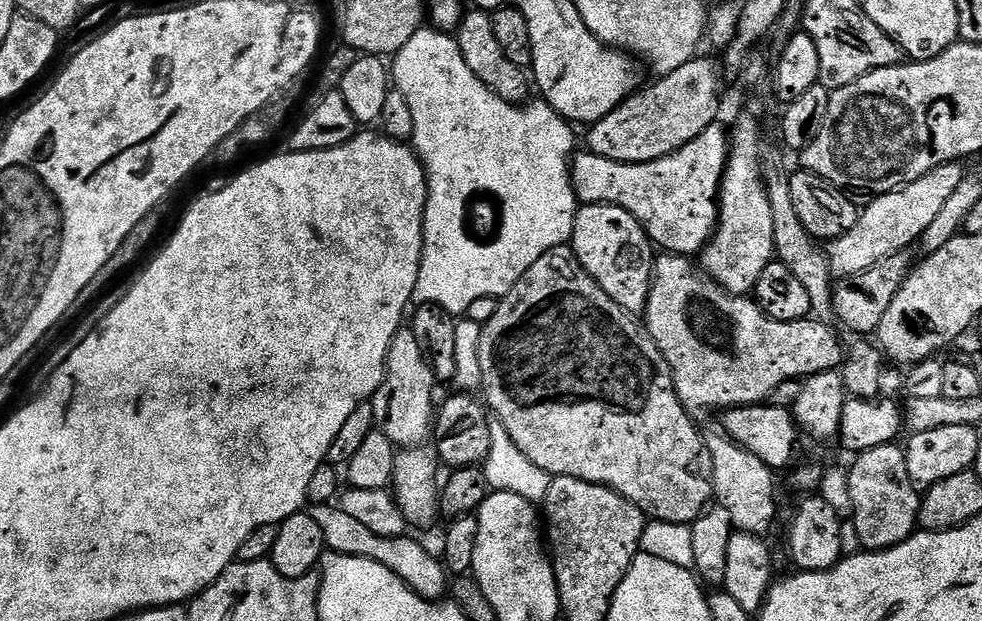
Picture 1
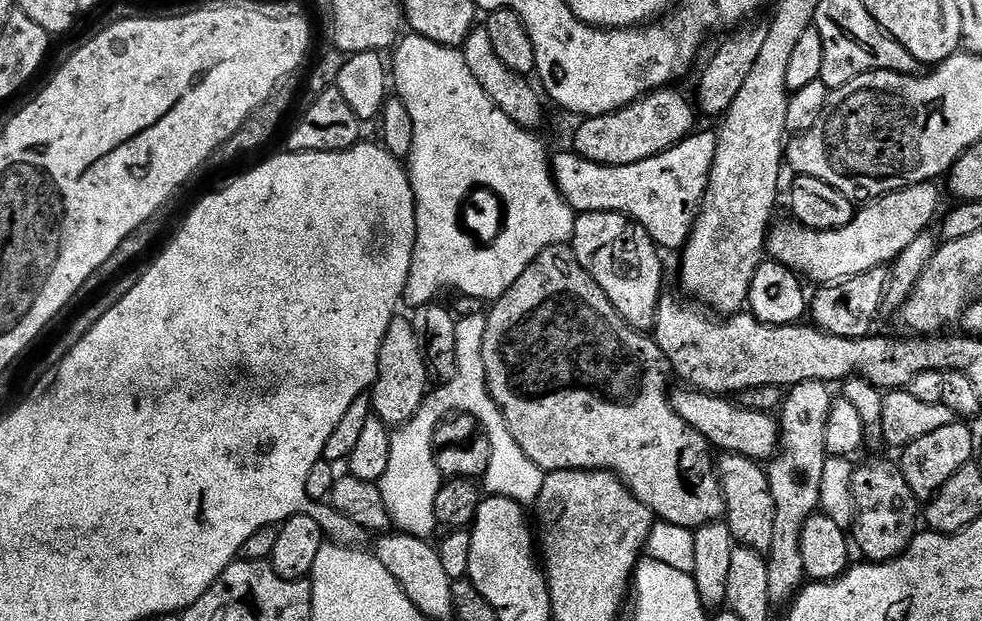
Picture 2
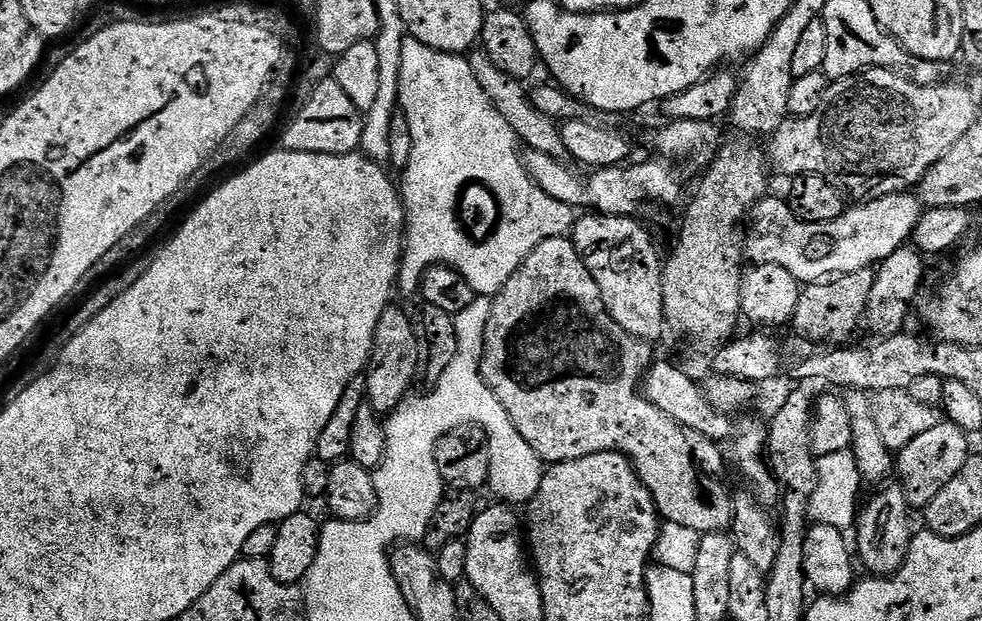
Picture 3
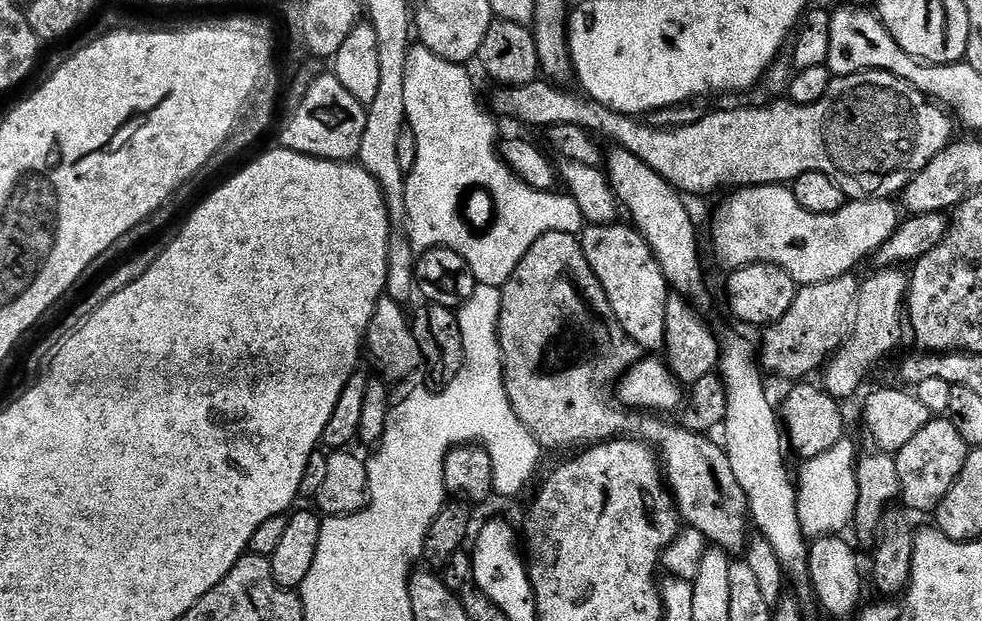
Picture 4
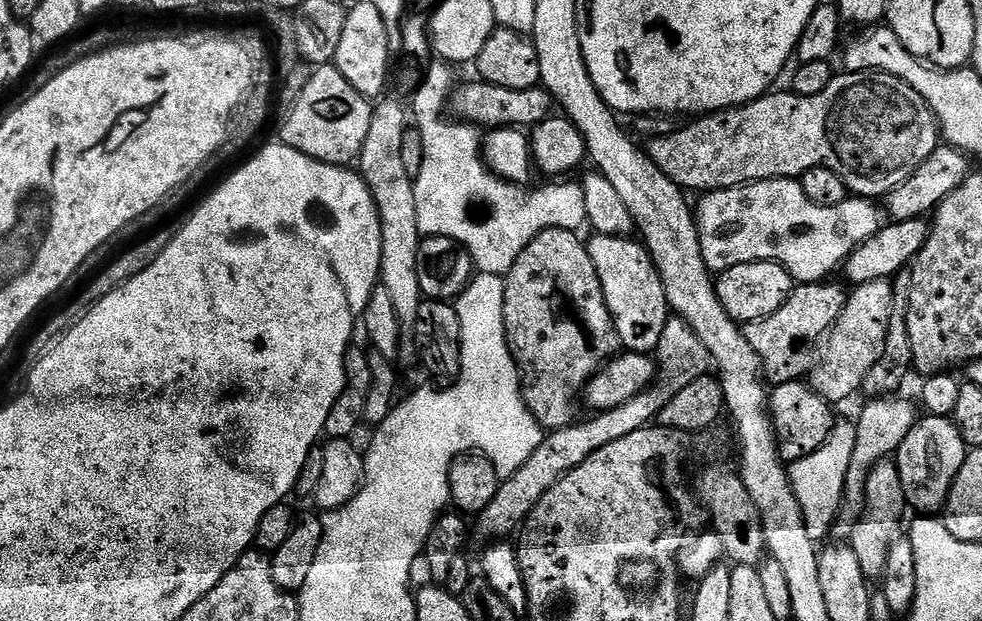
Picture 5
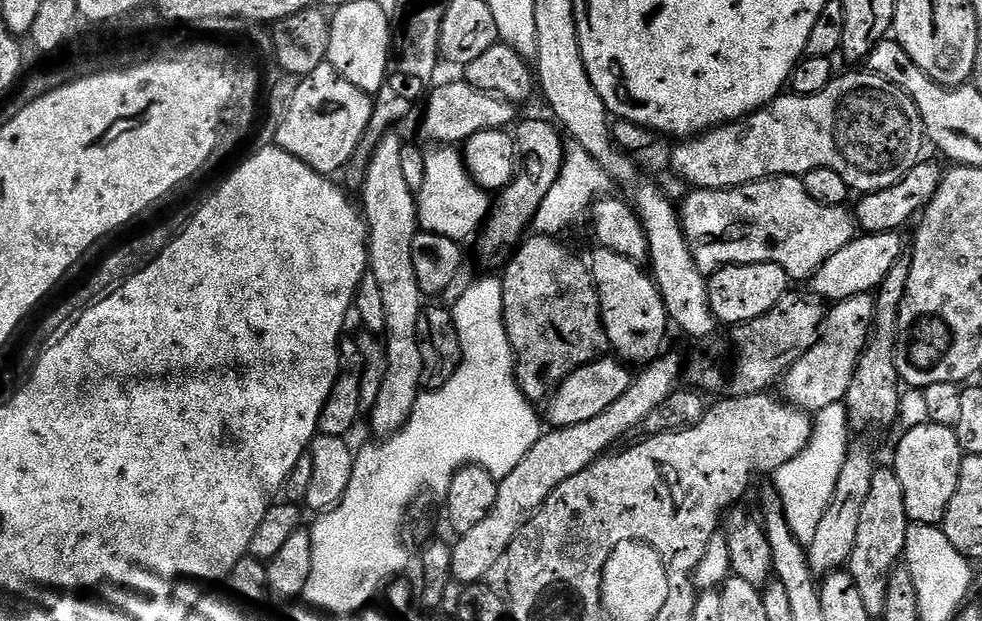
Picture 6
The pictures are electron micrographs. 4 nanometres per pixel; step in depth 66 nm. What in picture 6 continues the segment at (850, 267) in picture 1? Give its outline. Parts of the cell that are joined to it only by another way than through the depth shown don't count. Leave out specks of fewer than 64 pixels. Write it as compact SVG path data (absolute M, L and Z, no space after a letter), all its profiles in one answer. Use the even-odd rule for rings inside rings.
M773 176L771 180L756 180L753 184L743 184L737 188L723 188L722 190L701 188L689 191L682 201L682 223L684 237L688 239L688 245L694 254L694 262L700 272L711 274L728 264L777 264L786 270L786 274L793 281L807 281L816 273L818 266L822 266L822 262L826 262L826 258L830 258L830 254L838 254L838 250L842 250L842 246L846 246L851 240L855 240L858 235L858 225L853 213L847 207L831 208L830 206L822 206L822 202L814 202L814 198L810 198L810 194L806 194L803 179L798 176Z

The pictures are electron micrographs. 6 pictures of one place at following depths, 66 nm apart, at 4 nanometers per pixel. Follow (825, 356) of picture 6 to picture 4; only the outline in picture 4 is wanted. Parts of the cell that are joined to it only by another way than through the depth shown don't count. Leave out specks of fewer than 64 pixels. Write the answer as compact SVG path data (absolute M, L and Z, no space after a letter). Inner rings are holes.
M899 267L882 268L873 273L873 276L863 277L856 299L854 319L850 324L850 335L840 349L832 353L823 369L823 387L841 402L847 401L847 396L852 396L859 390L860 383L868 376L868 371L883 356L890 355L900 340L900 316L902 320L906 312L909 273Z

